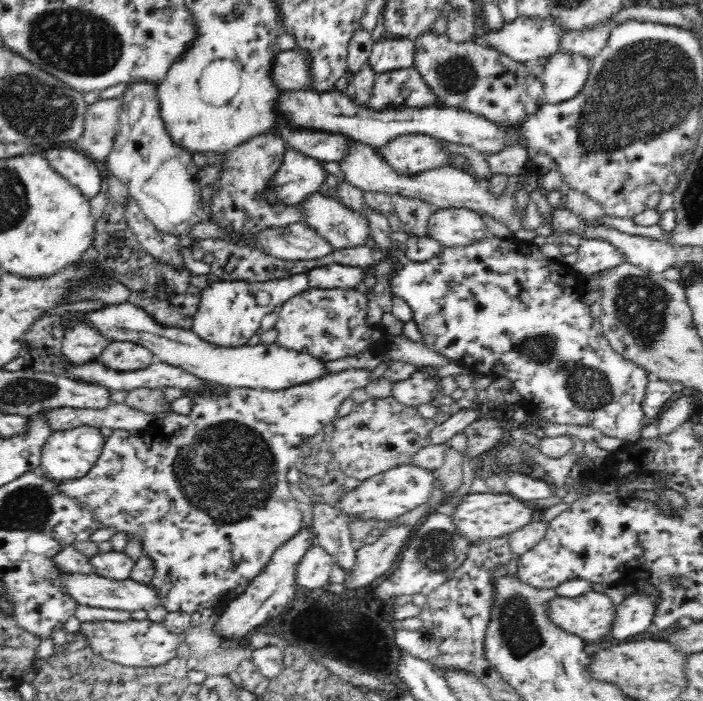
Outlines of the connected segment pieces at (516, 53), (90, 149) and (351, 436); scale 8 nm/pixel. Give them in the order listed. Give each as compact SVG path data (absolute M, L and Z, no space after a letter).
M519 17L512 22L505 21L500 30L488 30L482 36L492 48L525 63L561 52L560 36L564 32L564 27L554 19Z
M100 99L88 104L84 114L84 132L76 141L78 150L92 159L103 161L114 148L114 136L118 128L118 116L122 99Z
M372 397L355 404L348 416L336 418L333 422L334 436L329 447L334 453L336 467L345 478L359 481L370 479L398 465L412 463L420 450L431 445L431 431L435 428L435 422L422 418L417 407L399 403L394 397Z

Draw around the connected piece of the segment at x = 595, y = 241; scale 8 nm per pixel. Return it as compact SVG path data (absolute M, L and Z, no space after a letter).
M583 238L577 248L577 261L573 267L584 276L590 276L624 261L624 254L610 242L602 238Z

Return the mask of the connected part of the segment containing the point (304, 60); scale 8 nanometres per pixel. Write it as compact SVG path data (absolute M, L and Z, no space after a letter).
M297 46L291 50L280 50L273 56L271 67L272 81L282 92L311 90L310 57L306 50Z

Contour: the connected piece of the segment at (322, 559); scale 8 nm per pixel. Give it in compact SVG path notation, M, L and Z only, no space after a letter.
M319 545L312 546L296 570L296 582L304 588L321 588L328 582L334 565L332 556L326 550Z

